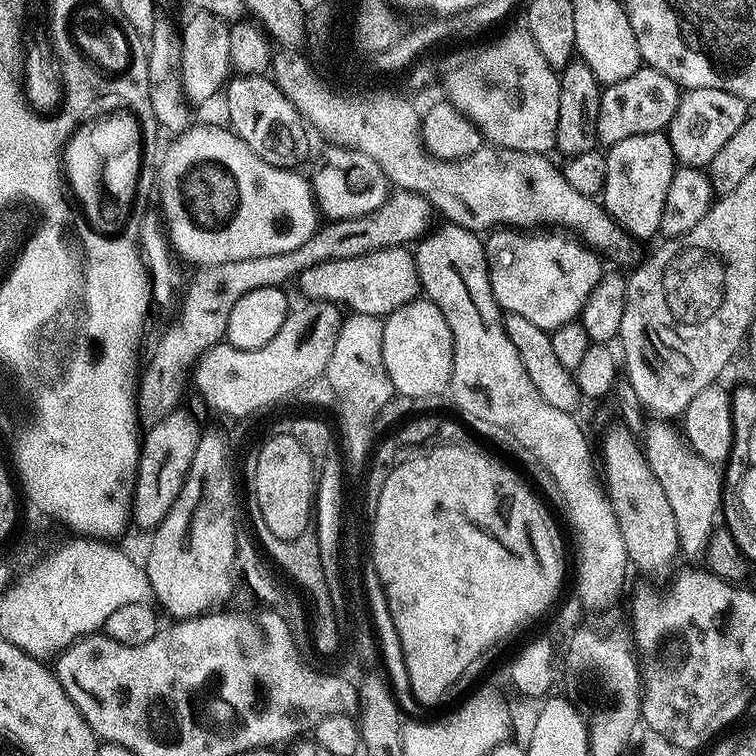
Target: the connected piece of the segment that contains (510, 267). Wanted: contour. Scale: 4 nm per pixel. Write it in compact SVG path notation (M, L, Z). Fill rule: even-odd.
M496 230L486 240L488 277L501 309L522 314L526 322L545 330L571 324L579 317L602 271L601 257L593 249L578 242L570 244L558 236Z

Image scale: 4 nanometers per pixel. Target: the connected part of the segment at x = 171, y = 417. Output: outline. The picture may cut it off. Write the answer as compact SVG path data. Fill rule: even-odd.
M173 410L162 417L158 426L143 433L140 446L140 462L136 465L136 487L134 489L134 524L147 530L155 530L172 509L172 504L182 490L184 480L190 471L188 460L191 459L195 445L194 417L186 417L178 410Z

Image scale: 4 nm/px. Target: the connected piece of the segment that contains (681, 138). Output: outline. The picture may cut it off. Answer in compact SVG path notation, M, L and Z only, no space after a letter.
M690 88L681 95L678 108L666 129L677 161L689 168L704 168L734 138L734 130L750 115L749 105L726 90Z

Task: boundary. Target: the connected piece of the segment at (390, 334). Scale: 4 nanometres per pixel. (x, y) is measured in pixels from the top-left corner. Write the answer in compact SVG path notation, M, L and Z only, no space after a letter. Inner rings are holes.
M417 298L383 317L383 323L382 358L395 391L412 396L416 402L422 402L427 396L436 396L439 392L447 393L452 382L452 335L442 310L438 310L432 300Z

